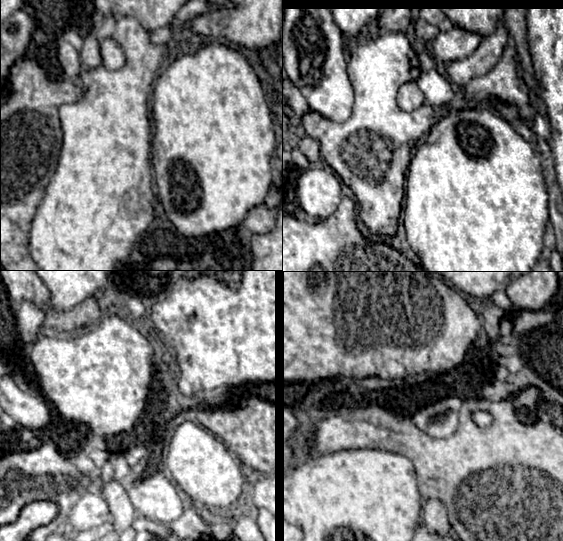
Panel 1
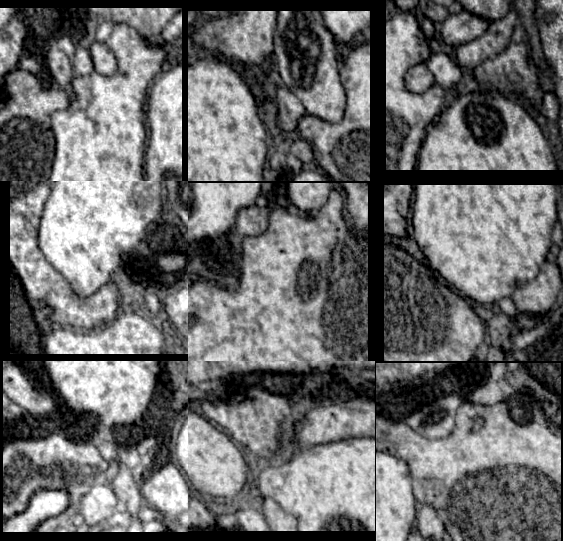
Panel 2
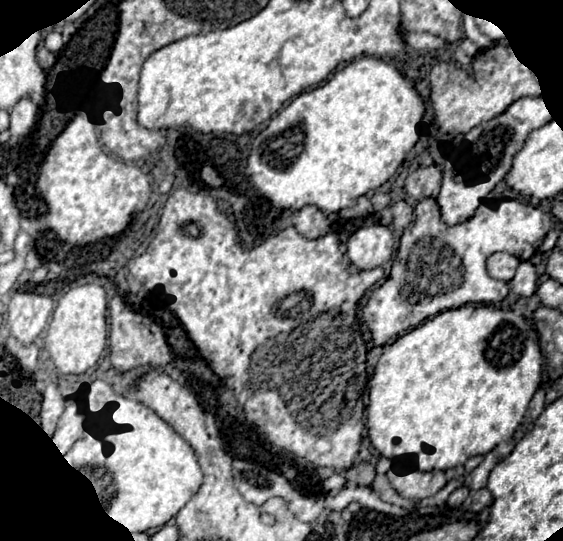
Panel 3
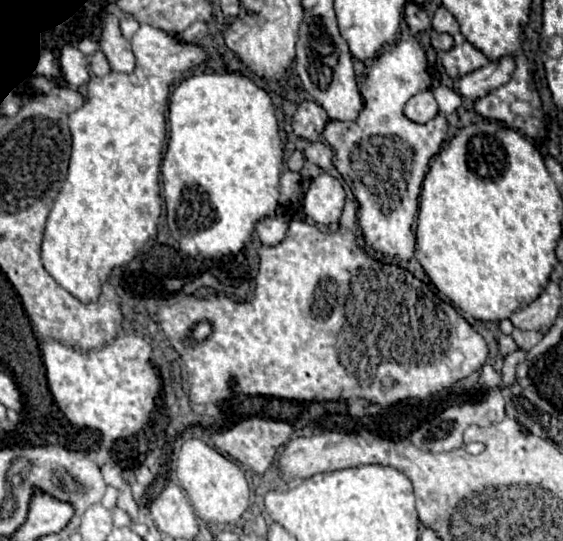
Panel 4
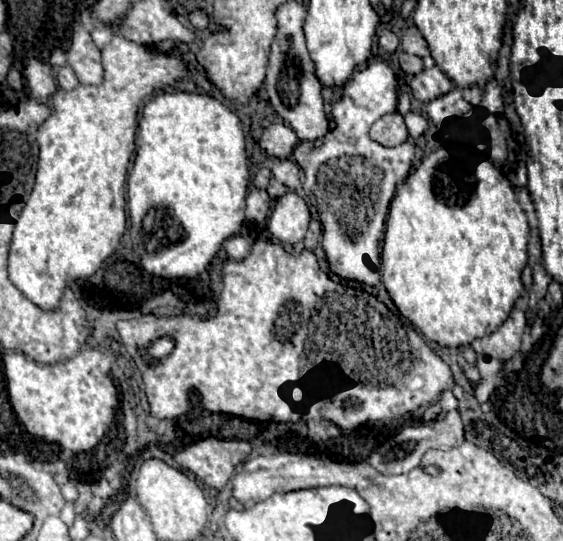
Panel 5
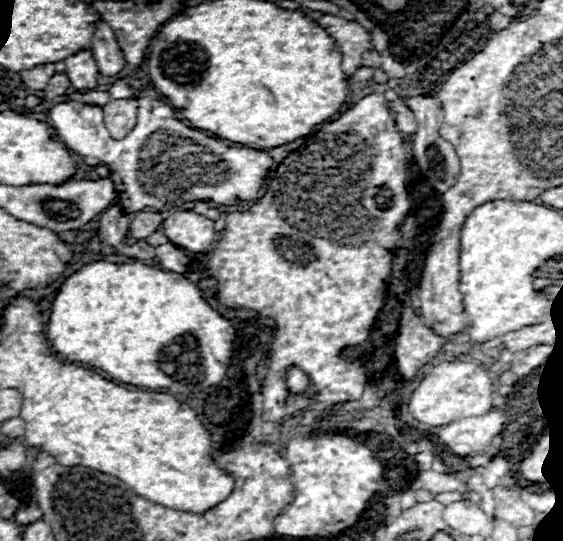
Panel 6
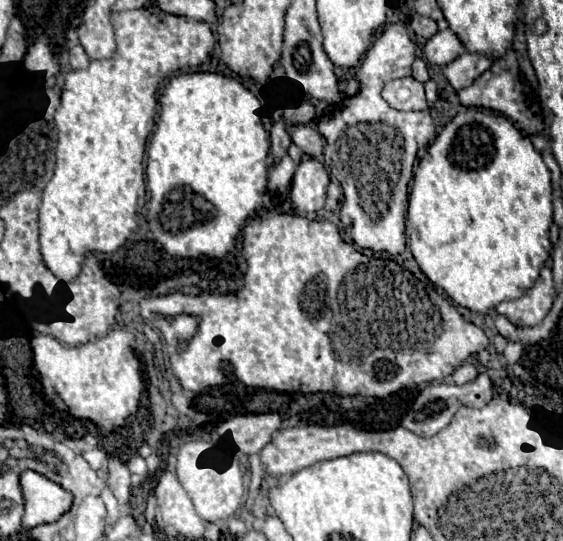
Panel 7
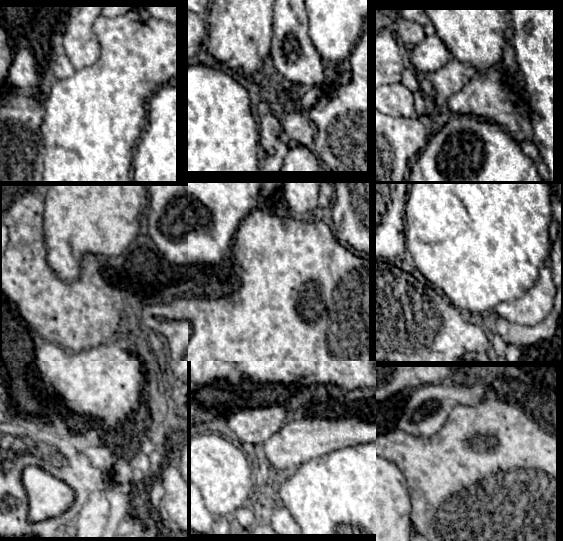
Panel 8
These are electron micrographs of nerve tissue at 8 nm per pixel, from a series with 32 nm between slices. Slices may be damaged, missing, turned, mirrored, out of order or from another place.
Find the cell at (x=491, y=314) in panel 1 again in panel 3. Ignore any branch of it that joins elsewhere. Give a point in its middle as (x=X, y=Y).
(x=362, y=476)

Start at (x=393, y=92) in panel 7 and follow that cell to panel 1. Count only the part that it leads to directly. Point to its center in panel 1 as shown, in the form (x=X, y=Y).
(x=410, y=98)

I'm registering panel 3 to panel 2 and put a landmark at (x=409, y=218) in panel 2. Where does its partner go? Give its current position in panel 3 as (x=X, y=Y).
(x=398, y=334)

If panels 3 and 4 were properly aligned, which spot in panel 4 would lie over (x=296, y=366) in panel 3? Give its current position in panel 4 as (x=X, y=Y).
(x=375, y=330)

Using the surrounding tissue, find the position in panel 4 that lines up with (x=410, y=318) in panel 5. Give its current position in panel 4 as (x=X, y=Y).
(x=447, y=296)

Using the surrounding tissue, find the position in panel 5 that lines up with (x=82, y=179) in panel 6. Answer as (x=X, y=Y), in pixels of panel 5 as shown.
(x=320, y=104)

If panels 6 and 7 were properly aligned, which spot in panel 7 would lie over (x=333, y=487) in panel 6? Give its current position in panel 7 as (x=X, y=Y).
(x=92, y=382)

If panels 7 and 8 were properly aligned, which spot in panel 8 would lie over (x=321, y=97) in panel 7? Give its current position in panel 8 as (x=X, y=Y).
(x=311, y=85)

